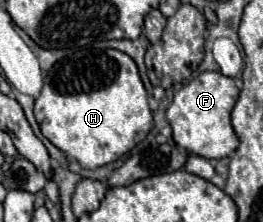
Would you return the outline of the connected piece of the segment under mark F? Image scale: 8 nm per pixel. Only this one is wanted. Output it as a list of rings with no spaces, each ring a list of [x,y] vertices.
[[[204,71],[190,83],[186,83],[170,103],[166,119],[174,131],[174,141],[178,147],[186,149],[192,155],[218,161],[228,157],[238,147],[238,137],[230,125],[232,107],[238,101],[238,87],[234,79],[222,75],[220,71]]]

